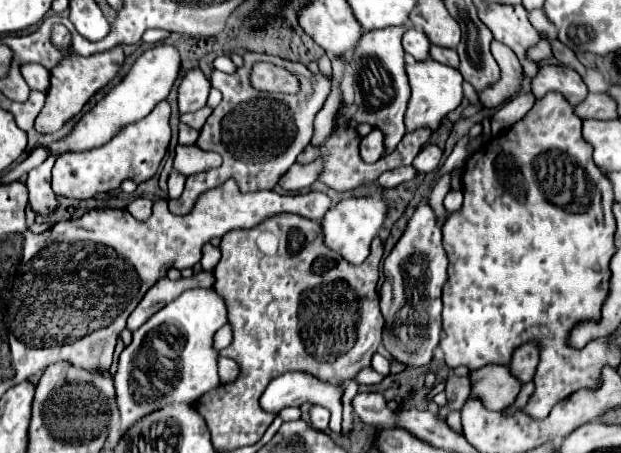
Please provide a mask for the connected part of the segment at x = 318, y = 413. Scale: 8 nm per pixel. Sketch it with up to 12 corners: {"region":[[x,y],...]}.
{"region":[[311,407],[311,425],[325,431],[329,411],[325,407]]}

